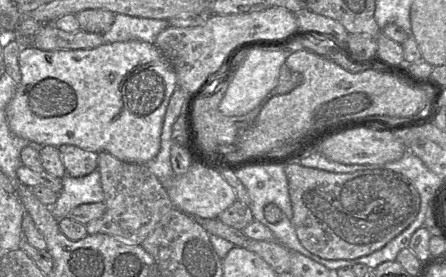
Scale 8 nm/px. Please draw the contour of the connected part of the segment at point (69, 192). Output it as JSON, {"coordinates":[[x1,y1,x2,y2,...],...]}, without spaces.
{"coordinates":[[98,169,83,177,64,176,62,190,57,201,48,206,52,215,57,219,67,217,68,213,81,204,99,203,104,201]]}

